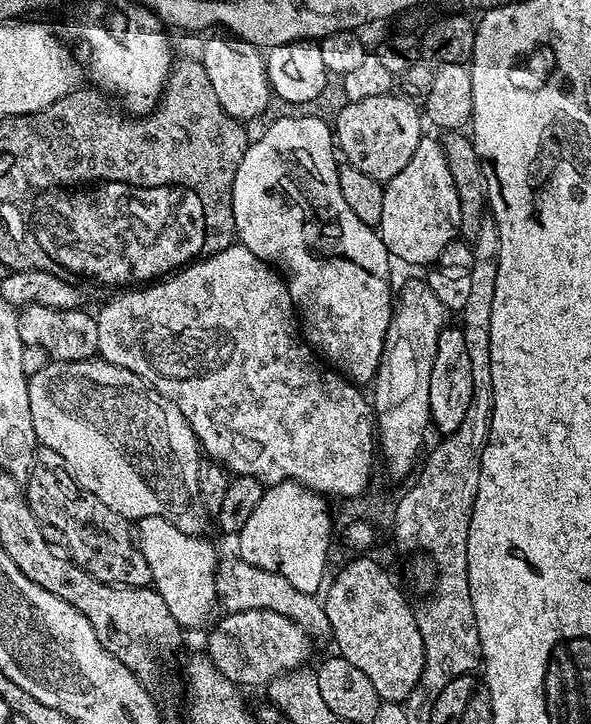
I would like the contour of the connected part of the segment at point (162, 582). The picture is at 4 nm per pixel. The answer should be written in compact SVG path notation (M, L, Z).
M157 516L142 518L135 525L134 535L142 550L142 558L146 558L146 566L150 566L151 587L155 588L162 602L166 602L181 629L200 628L204 623L207 625L213 619L211 608L212 604L214 608L216 591L218 559L215 546L208 538L186 534L178 530L178 526L166 522L166 518Z

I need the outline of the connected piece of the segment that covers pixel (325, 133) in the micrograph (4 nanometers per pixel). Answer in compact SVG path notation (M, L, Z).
M280 116L261 134L253 139L244 151L242 162L238 166L238 174L234 174L234 186L232 187L232 209L234 210L234 222L237 223L238 240L243 247L249 248L259 260L271 264L279 270L288 286L288 293L298 313L298 324L302 329L302 335L306 343L312 347L312 351L319 354L331 367L335 368L341 376L352 381L357 386L368 386L375 381L376 371L382 358L386 330L392 321L394 307L394 288L388 285L388 263L390 257L388 248L382 242L379 231L376 228L366 226L366 222L358 222L358 217L350 211L350 205L342 198L342 190L338 187L338 152L334 147L334 128L331 123L322 118L290 118Z

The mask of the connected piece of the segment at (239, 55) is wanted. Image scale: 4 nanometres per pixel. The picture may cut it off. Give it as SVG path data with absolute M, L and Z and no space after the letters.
M212 38L198 54L203 62L206 75L210 78L210 86L214 86L214 94L218 97L222 110L226 110L230 118L249 122L248 120L262 115L267 110L272 96L274 100L274 88L267 73L265 57L259 56L257 49L241 45L238 47L234 44L235 41L228 40Z

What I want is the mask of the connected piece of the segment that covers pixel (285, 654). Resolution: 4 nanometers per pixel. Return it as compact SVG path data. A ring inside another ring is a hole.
M242 610L227 613L221 617L220 621L217 619L211 625L213 628L212 633L208 636L206 654L222 675L230 678L230 682L234 682L238 686L245 686L244 684L267 686L274 678L278 678L278 674L289 672L309 663L308 655L312 652L313 637L303 632L290 618L286 618L282 614L274 614L274 610Z

